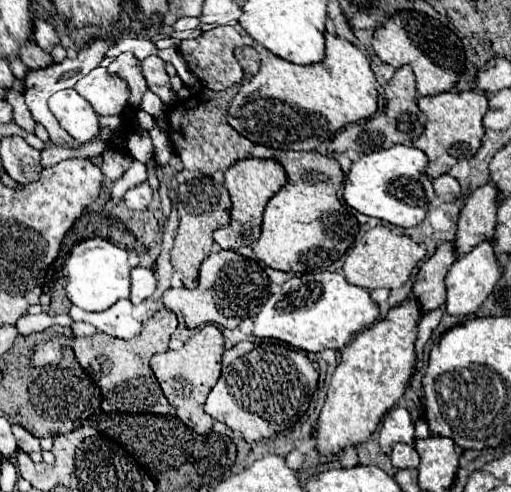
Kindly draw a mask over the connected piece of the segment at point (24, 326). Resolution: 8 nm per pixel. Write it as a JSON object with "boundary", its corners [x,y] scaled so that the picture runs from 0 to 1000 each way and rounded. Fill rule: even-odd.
{"boundary":[[[90,634],[74,638],[74,642],[43,642],[35,654],[31,654],[31,667],[43,683],[59,683],[59,679],[70,679],[70,675],[82,675],[90,667],[98,667],[102,659],[117,659],[117,663],[141,663],[141,646],[133,638],[125,642],[94,642]]]}

